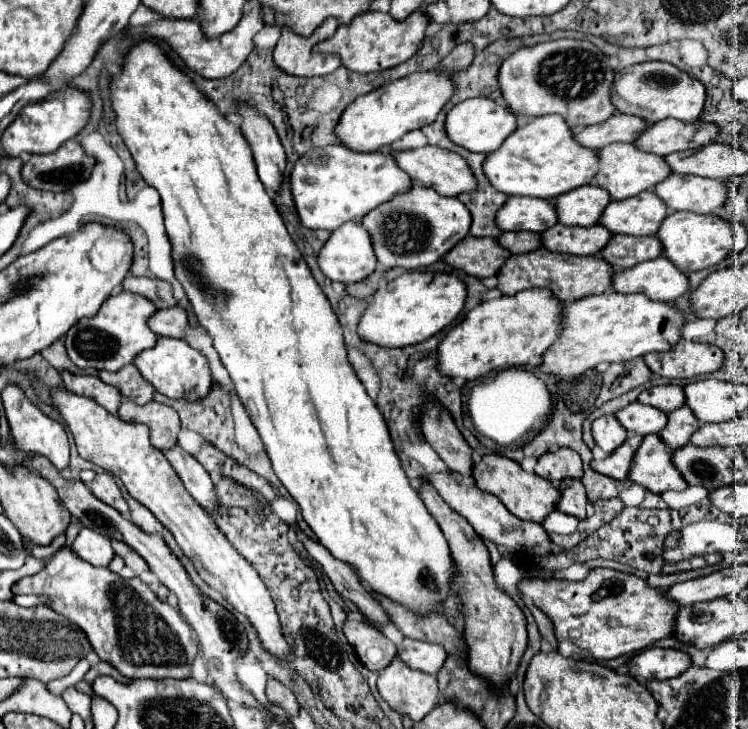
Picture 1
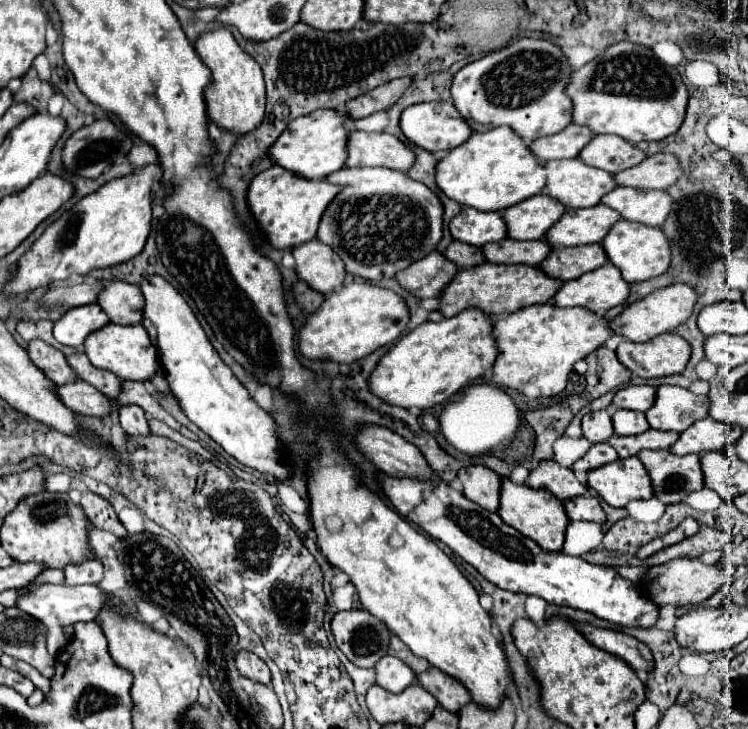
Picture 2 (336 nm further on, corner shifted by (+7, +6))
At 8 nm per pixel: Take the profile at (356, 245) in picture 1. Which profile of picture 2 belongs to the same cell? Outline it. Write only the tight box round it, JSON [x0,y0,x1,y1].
[292,240,346,296]

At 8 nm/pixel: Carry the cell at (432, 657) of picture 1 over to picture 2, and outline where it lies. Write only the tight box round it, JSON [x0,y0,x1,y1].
[374,656,414,694]

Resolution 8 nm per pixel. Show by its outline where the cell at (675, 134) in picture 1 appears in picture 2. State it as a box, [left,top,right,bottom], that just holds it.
[578,136,644,174]

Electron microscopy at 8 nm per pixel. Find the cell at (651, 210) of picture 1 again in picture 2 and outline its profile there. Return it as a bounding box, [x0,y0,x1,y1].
[544,204,618,248]

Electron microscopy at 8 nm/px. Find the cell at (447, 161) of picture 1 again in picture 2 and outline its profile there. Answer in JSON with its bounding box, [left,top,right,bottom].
[346,132,414,172]

